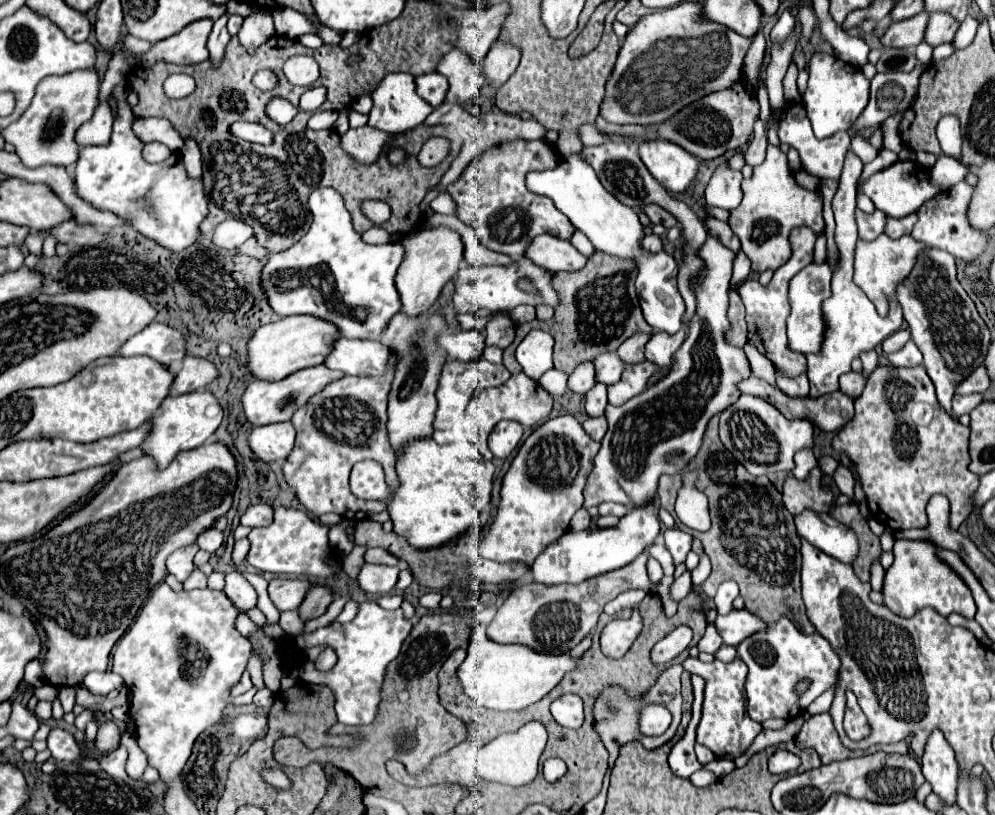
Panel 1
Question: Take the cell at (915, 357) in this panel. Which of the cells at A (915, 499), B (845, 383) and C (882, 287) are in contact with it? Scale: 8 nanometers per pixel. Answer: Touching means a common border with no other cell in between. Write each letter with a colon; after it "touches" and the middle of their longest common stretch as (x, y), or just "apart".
A: touches (906, 366)
B: apart
C: apart

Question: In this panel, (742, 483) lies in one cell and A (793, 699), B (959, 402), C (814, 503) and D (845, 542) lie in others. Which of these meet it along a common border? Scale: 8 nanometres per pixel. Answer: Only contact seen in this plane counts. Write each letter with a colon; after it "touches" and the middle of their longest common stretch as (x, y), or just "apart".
A: touches (805, 633)
B: apart
C: touches (784, 505)
D: touches (796, 528)

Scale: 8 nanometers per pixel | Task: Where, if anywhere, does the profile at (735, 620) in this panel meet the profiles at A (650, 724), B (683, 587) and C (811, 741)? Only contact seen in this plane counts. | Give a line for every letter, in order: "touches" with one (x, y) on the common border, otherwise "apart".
A: apart
B: apart
C: apart

